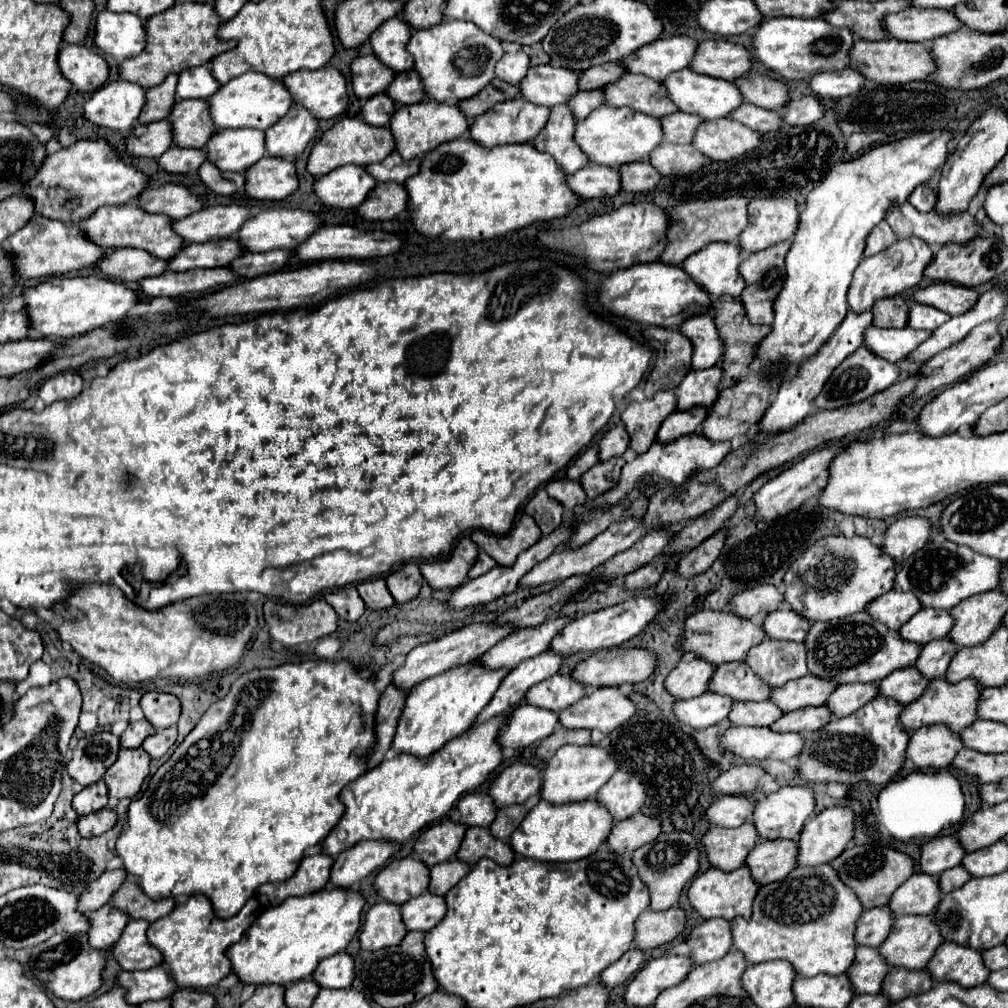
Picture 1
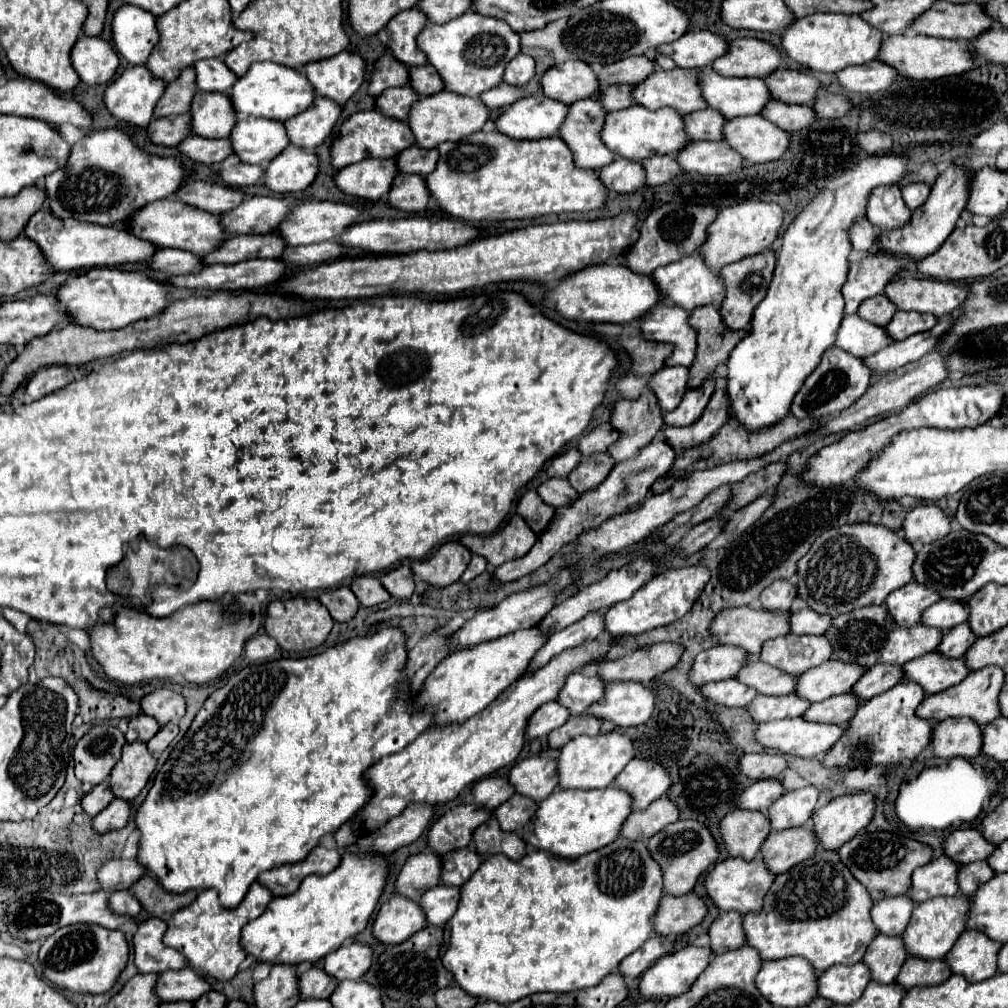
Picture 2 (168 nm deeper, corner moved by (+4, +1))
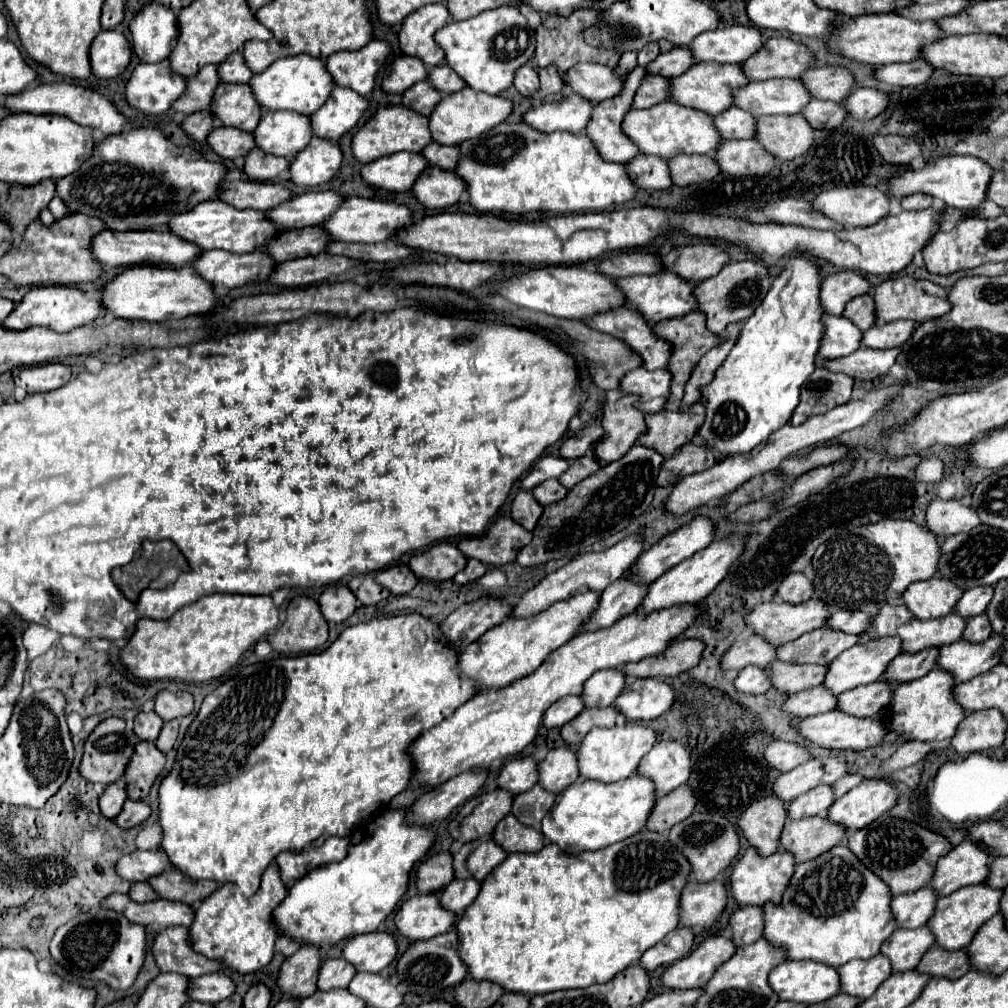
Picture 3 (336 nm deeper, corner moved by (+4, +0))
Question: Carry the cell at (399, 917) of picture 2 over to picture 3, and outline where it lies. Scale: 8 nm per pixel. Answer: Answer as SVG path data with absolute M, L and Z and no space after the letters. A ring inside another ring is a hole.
M439 894L413 896L405 900L397 914L395 926L409 940L429 940L447 932L455 924L455 914L439 904Z

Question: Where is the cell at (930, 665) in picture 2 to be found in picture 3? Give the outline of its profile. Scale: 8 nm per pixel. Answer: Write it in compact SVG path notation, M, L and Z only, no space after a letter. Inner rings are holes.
M993 634L983 644L967 644L965 640L959 640L955 644L941 646L937 656L937 668L951 674L955 684L967 682L999 664L1001 644L1003 636Z

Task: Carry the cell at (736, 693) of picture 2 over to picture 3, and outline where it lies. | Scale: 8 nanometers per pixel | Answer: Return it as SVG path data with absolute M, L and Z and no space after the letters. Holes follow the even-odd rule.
M747 666L733 680L733 686L735 686L737 692L759 696L759 694L765 694L771 688L771 682L765 676L763 668L759 668L759 666Z

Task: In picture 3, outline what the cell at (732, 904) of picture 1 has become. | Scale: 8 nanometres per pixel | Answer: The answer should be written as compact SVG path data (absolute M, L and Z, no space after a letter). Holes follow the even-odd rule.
M747 848L747 852L733 866L733 872L729 878L731 896L739 906L763 906L767 902L777 904L781 900L783 888L789 884L793 870L795 870L795 860L785 850L777 850L775 854L763 858L757 854L755 848Z

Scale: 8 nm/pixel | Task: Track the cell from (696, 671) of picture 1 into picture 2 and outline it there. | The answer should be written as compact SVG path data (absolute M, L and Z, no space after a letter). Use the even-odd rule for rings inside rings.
M715 645L697 655L695 665L691 669L691 681L697 687L703 687L711 681L723 681L735 677L749 659L751 655L743 647Z

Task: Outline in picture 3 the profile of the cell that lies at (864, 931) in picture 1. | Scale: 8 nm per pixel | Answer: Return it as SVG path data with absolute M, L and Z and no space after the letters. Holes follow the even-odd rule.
M921 888L911 894L901 894L891 900L891 912L893 920L897 922L899 928L919 928L925 926L927 920L933 914L937 894L933 888Z

